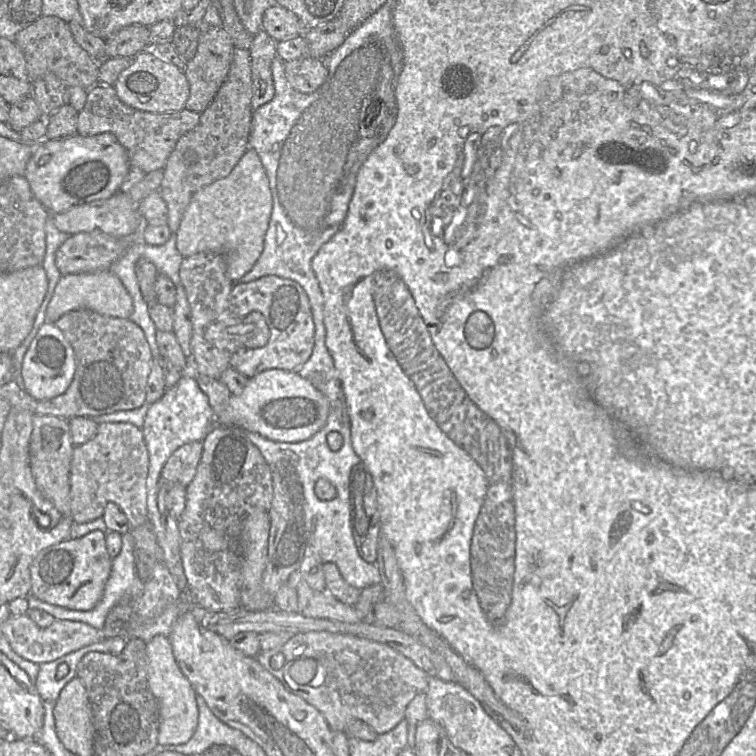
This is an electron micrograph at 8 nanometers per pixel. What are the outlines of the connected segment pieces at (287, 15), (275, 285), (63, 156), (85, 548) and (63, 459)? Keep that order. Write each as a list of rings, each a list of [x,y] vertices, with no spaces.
[[[280,5],[266,9],[262,24],[268,35],[277,42],[304,35],[307,30],[293,12]]]
[[[275,275],[250,282],[235,282],[229,295],[231,312],[245,317],[253,312],[263,315],[270,331],[267,344],[256,349],[240,349],[230,359],[230,367],[248,379],[270,369],[298,371],[310,358],[314,346],[315,325],[308,296],[294,280]]]
[[[105,132],[82,136],[75,133],[37,143],[24,177],[35,197],[48,212],[58,214],[95,200],[109,198],[119,191],[129,170],[127,152],[114,134]]]
[[[101,530],[52,545],[42,550],[31,565],[31,596],[71,610],[92,610],[102,599],[112,562],[106,533]]]
[[[33,415],[30,439],[30,466],[40,493],[58,509],[63,517],[71,516],[70,468],[74,443],[69,421],[52,415]]]

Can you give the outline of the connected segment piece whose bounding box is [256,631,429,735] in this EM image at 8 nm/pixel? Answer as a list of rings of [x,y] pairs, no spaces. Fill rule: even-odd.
[[[325,631],[298,633],[280,647],[260,651],[256,660],[289,692],[320,711],[333,731],[345,732],[349,722],[358,719],[372,727],[377,735],[384,734],[404,719],[408,704],[428,687],[429,675],[401,653],[386,644],[345,634]],[[308,657],[317,661],[317,673],[308,684],[299,684],[291,678],[289,669],[295,660]]]

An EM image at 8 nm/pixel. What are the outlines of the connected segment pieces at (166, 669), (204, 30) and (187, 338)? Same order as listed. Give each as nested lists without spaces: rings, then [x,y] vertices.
[[[157,635],[147,643],[147,675],[150,689],[158,700],[160,709],[158,743],[186,743],[198,724],[197,693],[176,662],[169,636]]]
[[[204,22],[198,26],[201,34],[195,56],[189,60],[184,69],[184,74],[189,83],[189,97],[185,108],[191,111],[203,112],[213,101],[219,88],[225,81],[232,56],[234,45],[225,29],[215,26],[206,26]]]
[[[180,283],[176,286],[176,301],[172,307],[173,311],[173,332],[177,338],[178,343],[180,344],[182,351],[186,358],[189,359],[192,365],[191,360],[191,337],[192,337],[192,323],[191,323],[191,313],[190,305],[187,300],[186,292],[183,285]]]

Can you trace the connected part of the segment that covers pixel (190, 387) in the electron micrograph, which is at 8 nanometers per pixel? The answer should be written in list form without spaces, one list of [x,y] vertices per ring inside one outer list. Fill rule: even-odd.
[[[191,371],[182,374],[178,383],[171,388],[166,389],[164,395],[147,409],[144,424],[141,427],[145,444],[149,455],[149,468],[147,476],[147,517],[153,531],[156,534],[157,541],[160,542],[157,535],[158,526],[161,525],[160,513],[158,510],[158,490],[161,471],[168,461],[169,457],[181,446],[191,442],[203,442],[205,436],[212,429],[214,422],[214,412],[209,404],[207,395],[199,388],[195,376]]]

